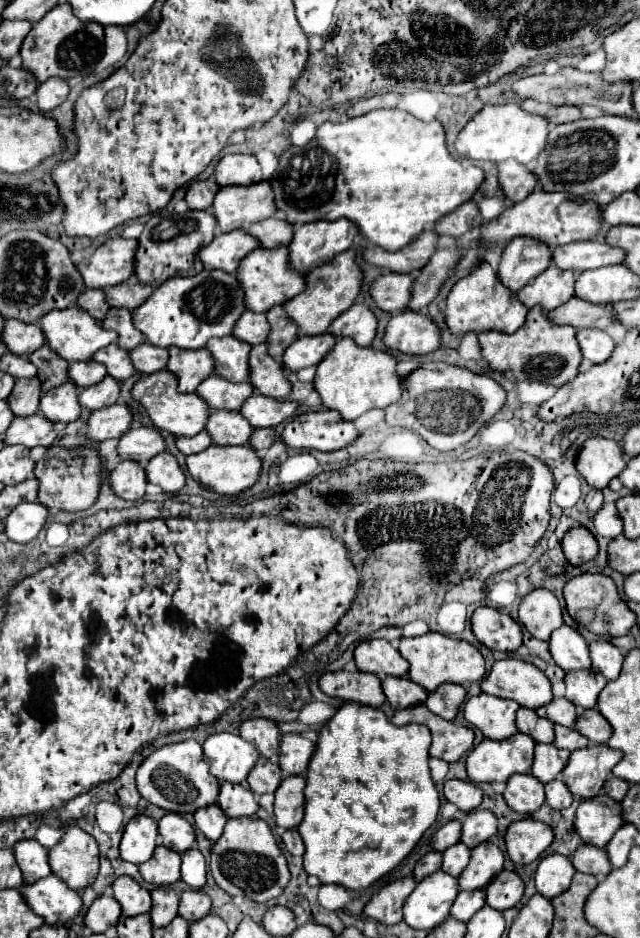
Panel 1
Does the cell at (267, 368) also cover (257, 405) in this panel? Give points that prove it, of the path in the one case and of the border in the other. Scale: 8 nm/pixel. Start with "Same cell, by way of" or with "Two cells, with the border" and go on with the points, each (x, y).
Two cells, with the border (254, 393), (259, 393), (263, 396), (266, 396), (267, 398), (274, 398), (275, 400), (284, 400)

